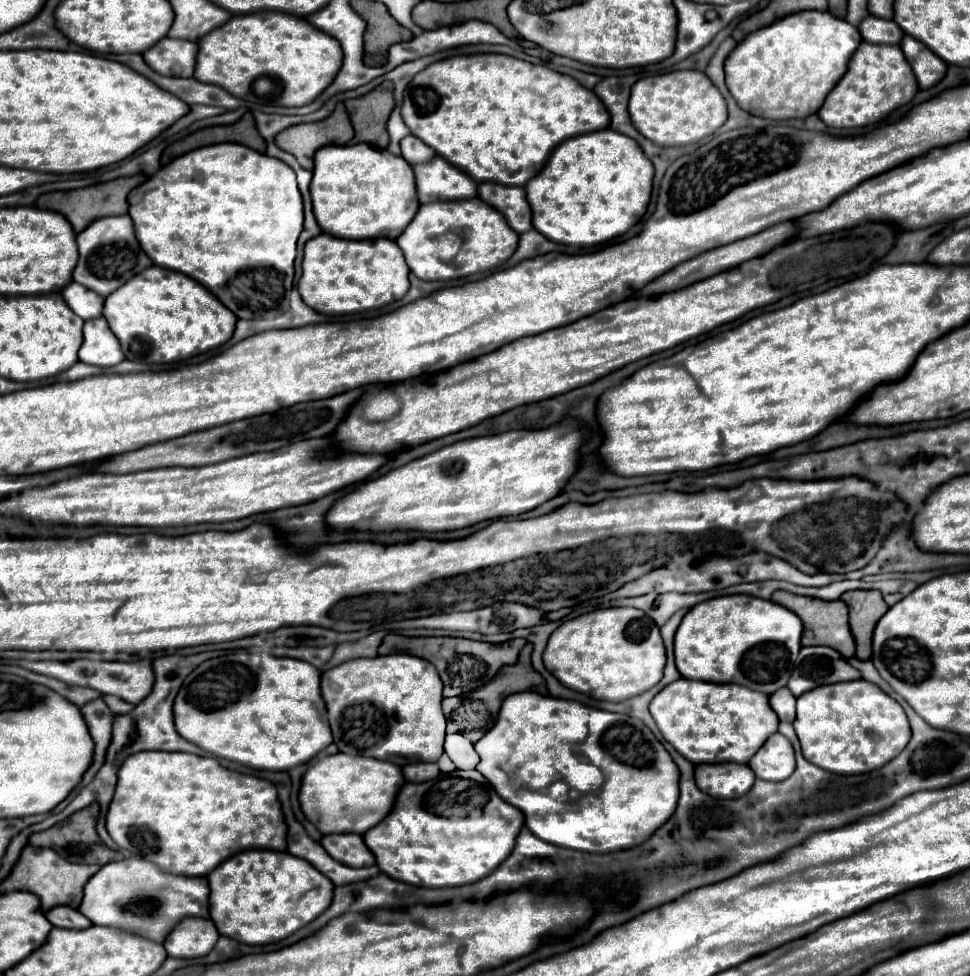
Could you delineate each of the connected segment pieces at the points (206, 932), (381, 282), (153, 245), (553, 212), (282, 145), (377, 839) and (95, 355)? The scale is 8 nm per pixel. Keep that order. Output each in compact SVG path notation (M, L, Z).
M185 917L173 927L163 947L169 957L195 959L195 957L207 955L215 947L217 939L219 939L219 933L211 919Z
M317 235L305 243L303 275L297 283L303 301L325 315L359 313L399 301L409 289L409 267L395 241L367 239L351 241L333 235Z
M239 143L193 149L161 167L129 193L129 215L139 243L153 263L193 277L239 319L269 319L289 309L295 245L303 229L303 205L295 171L283 161Z
M613 129L593 131L567 139L553 149L545 169L527 183L527 201L533 209L533 227L555 243L563 245L601 245L627 233L647 211L653 189L653 163L631 137L613 133Z
M339 103L327 119L287 127L275 137L275 143L279 149L295 155L303 169L311 171L313 155L317 149L325 145L345 145L351 139L353 139L353 127L349 115L345 113L343 103Z
M479 771L461 775L465 777L405 783L393 811L363 835L379 869L391 879L415 887L469 885L491 875L509 857L523 825L523 813L499 799L495 791L491 797L491 785Z
M97 317L93 321L85 321L83 325L83 345L79 349L79 361L97 365L97 367L113 367L121 363L125 355L121 353L121 345L113 331L109 329L105 317Z

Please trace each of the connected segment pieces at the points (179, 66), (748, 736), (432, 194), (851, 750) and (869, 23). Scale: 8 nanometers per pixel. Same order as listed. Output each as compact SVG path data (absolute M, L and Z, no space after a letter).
M163 37L163 41L147 49L143 57L151 69L157 69L157 73L165 73L169 77L193 77L197 43Z
M677 679L657 693L649 711L661 735L691 763L747 763L779 725L767 695L733 683Z
M439 155L425 165L415 165L413 173L421 203L477 197L477 183Z
M865 679L823 685L797 699L797 717L793 721L803 757L813 765L839 773L859 775L889 763L909 743L911 729L901 705L885 695L875 683Z
M865 17L859 25L861 37L869 43L877 43L877 45L899 45L901 39L905 37L905 33L901 31L901 27L891 21L891 19L881 19L881 17Z

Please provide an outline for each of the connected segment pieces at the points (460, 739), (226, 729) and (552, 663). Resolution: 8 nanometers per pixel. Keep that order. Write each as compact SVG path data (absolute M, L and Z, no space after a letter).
M462 733L447 734L444 741L444 752L455 763L457 769L475 769L479 755L473 749L473 743Z
M245 649L209 659L187 675L187 679L181 685L181 691L175 697L175 729L181 737L217 757L225 757L253 769L289 771L313 759L333 741L325 717L327 709L321 697L319 677L319 669L307 661L259 655L249 653Z
M609 607L579 615L559 625L543 651L543 665L553 677L573 691L587 693L589 697L603 701L625 701L649 691L649 687L659 683L665 667L665 647L659 627L649 615L631 607Z

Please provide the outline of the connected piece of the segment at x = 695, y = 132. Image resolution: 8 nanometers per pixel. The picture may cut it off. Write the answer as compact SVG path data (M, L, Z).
M673 71L639 79L629 99L629 115L635 129L661 147L697 143L727 121L727 103L719 89L701 71Z

